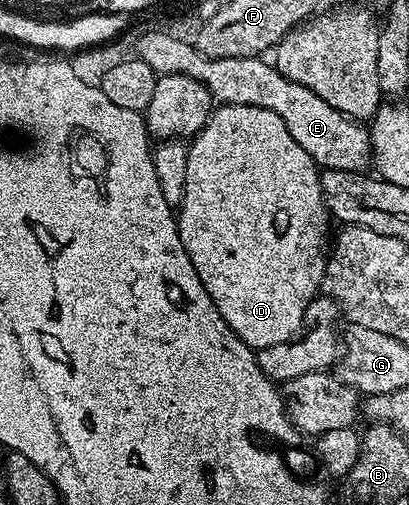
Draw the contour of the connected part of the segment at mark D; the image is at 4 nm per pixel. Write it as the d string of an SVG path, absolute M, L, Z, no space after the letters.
M221 104L214 109L205 127L188 145L180 138L167 138L158 141L152 147L151 153L159 188L164 198L167 199L167 204L174 208L179 207L176 219L179 236L183 240L183 248L187 248L187 256L191 256L191 264L195 264L195 272L199 272L199 280L203 288L207 288L207 296L211 296L215 308L219 308L219 316L227 320L231 332L235 332L235 336L239 336L239 340L246 342L255 352L263 348L271 348L271 344L283 344L296 338L306 325L305 313L308 312L309 305L312 304L314 298L318 297L321 289L327 259L325 237L329 234L331 215L321 191L321 170L317 163L311 160L311 156L307 156L307 152L303 152L303 148L295 144L295 136L287 132L287 124L283 124L283 120L279 120L279 116L275 116L275 112L267 108Z

